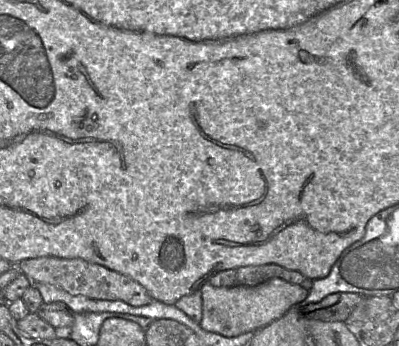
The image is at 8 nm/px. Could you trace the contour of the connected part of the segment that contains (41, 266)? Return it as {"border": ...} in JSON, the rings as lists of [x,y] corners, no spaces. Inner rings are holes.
{"border":[[[53,256],[31,258],[22,260],[17,267],[30,280],[30,285],[51,284],[71,295],[99,300],[119,300],[131,306],[143,306],[153,301],[147,290],[129,276],[79,258],[64,259]]]}

